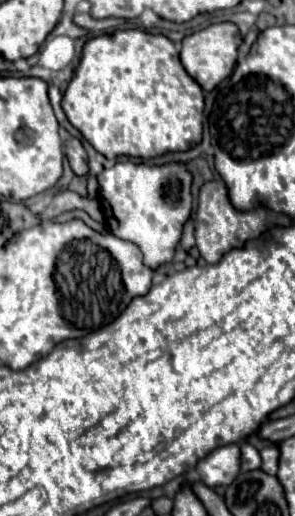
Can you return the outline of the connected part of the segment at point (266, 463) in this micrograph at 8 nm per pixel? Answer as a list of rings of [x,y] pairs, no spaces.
[[[271,446],[271,448],[263,448],[261,450],[261,470],[265,470],[267,474],[275,474],[277,472],[277,466],[279,466],[279,452],[277,452],[277,446]]]

